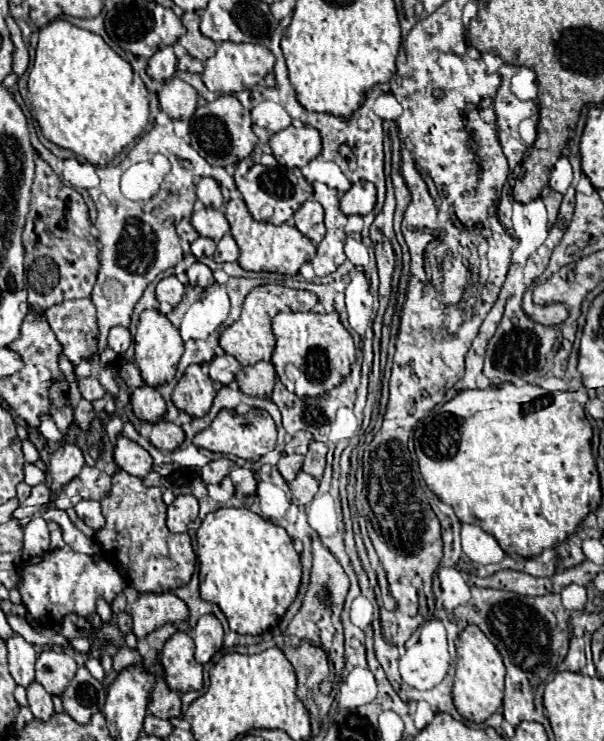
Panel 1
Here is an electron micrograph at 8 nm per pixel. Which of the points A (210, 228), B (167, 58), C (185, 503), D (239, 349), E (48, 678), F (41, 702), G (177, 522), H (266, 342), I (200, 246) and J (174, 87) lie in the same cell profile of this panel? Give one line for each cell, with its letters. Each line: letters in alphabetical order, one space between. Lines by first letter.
A
B
C G
D H
E
F
I
J

